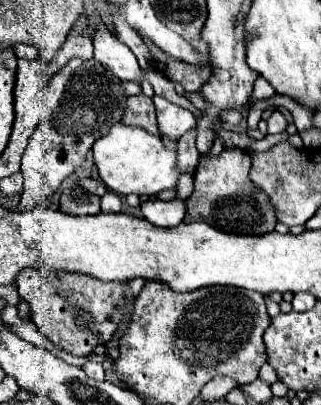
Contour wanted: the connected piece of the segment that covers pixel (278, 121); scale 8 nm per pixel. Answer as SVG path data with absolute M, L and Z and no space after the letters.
M277 109L274 110L272 115L267 120L267 127L269 134L277 134L284 132L288 122L285 116Z

